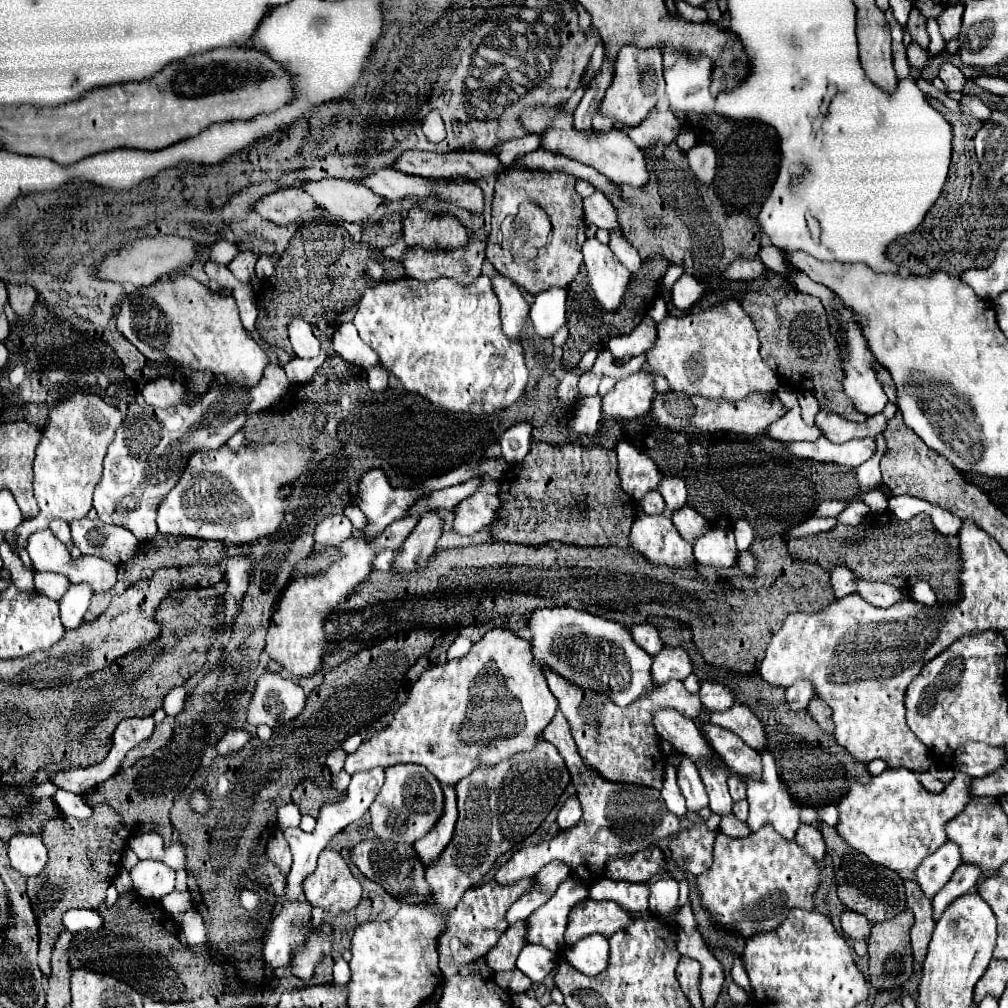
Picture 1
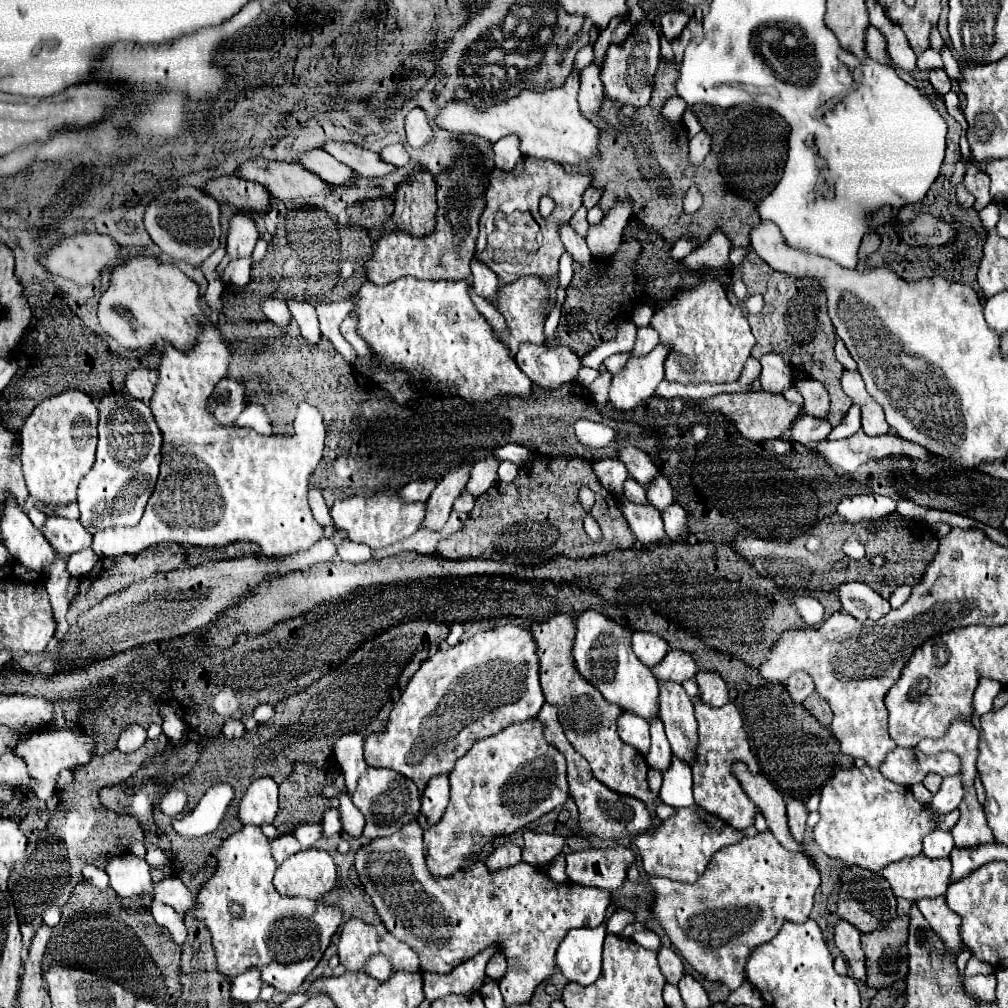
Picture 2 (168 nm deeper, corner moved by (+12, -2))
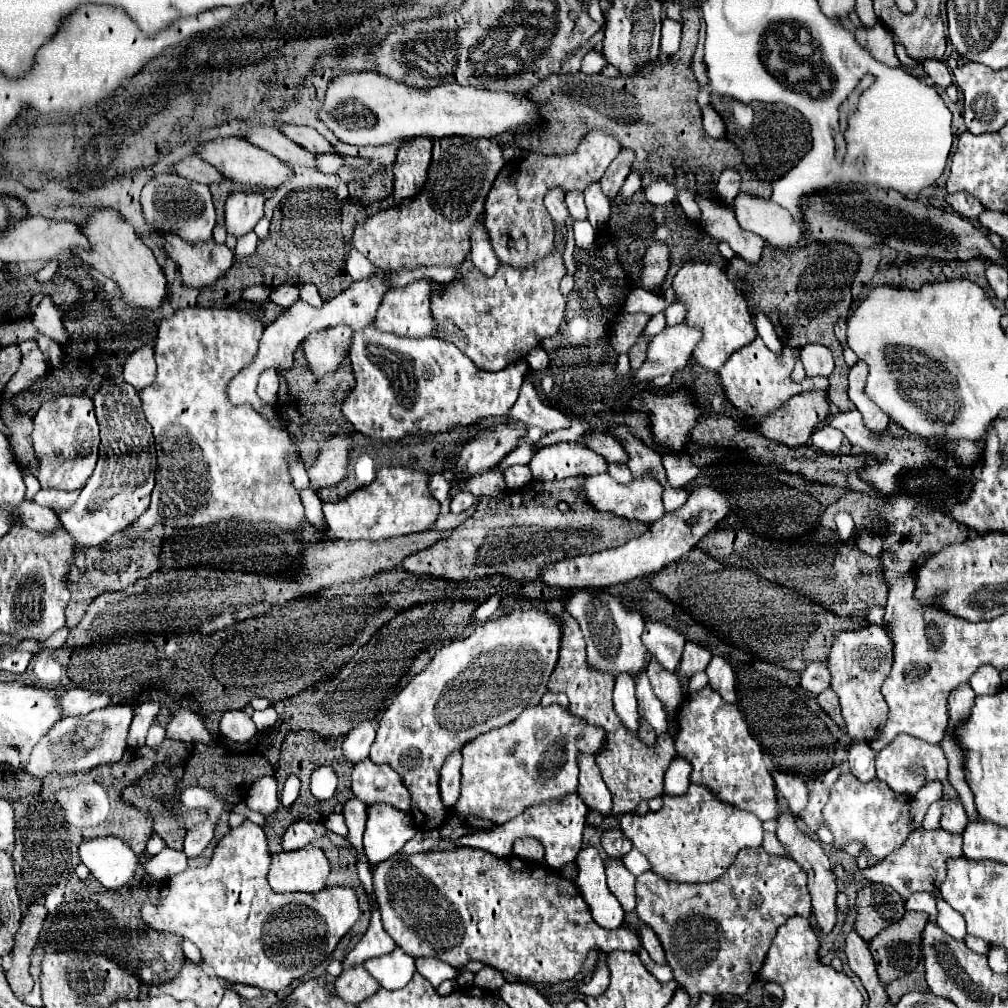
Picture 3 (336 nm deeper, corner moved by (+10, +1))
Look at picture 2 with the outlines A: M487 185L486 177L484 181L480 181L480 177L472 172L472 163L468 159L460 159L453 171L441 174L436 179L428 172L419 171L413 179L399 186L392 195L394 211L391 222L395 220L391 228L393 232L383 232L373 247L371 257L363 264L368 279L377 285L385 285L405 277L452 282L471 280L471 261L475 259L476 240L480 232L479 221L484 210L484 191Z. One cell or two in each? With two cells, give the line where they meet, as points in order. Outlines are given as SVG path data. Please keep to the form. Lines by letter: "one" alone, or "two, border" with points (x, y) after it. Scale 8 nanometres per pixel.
A: two, border (436, 179), (435, 196), (437, 211), (433, 231), (418, 237), (395, 227), (393, 228)

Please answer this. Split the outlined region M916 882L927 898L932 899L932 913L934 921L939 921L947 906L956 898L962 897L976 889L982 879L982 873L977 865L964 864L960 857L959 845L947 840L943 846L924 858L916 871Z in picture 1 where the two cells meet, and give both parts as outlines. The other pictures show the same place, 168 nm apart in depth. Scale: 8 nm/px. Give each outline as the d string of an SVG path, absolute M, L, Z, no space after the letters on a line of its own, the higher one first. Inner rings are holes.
M947 840L943 846L924 858L916 871L916 882L923 894L933 899L950 881L951 875L962 864L959 845Z
M960 864L951 875L950 881L932 899L934 921L939 921L939 917L942 917L947 906L956 898L974 891L981 879L982 873L977 865Z

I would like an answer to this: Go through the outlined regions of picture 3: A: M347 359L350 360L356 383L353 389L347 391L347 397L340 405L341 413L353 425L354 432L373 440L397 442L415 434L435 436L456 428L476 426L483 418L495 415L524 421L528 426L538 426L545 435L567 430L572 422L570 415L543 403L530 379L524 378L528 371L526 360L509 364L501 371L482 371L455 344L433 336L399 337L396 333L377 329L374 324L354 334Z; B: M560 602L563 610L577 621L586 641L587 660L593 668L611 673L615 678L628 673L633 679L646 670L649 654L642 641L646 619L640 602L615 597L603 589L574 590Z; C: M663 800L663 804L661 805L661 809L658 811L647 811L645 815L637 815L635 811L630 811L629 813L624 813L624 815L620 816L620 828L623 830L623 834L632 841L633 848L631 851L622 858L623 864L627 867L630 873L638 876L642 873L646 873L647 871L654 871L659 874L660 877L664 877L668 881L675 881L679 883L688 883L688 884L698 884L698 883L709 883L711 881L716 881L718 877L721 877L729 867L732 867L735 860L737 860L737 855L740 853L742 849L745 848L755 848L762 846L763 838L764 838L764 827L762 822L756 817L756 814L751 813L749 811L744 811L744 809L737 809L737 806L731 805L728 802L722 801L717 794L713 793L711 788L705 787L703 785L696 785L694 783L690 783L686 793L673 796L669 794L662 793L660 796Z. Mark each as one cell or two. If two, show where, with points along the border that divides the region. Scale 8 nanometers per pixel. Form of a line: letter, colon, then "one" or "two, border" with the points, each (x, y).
A: two, border (524, 378), (520, 384), (517, 398), (508, 410), (508, 415)
B: one
C: two, border (633, 847), (645, 855), (650, 865), (650, 870)

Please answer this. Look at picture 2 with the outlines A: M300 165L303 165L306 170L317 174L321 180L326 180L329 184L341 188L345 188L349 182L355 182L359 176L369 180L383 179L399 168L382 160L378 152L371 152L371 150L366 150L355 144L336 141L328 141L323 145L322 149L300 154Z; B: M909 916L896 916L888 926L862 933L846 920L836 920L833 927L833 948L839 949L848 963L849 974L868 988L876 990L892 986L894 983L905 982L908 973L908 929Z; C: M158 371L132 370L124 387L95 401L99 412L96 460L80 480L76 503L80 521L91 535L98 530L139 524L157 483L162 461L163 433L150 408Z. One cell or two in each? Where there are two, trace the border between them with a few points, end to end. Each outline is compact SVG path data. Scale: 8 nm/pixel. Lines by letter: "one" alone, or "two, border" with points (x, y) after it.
A: two, border (322, 149), (346, 163), (360, 175)
B: two, border (862, 933), (859, 941), (865, 959), (865, 984)
C: two, border (124, 387), (124, 390), (135, 399), (149, 405)

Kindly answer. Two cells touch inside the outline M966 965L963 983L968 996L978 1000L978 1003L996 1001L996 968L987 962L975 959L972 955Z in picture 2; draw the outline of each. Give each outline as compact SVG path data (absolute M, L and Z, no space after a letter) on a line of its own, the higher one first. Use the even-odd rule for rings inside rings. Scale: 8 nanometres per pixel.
M972 955L967 961L967 967L965 968L965 977L971 978L977 975L988 975L996 973L996 968L993 968L991 964L982 962L982 960L975 959Z
M996 973L977 975L972 976L971 978L965 977L963 983L968 996L978 1000L978 1003L990 1003L996 1001Z

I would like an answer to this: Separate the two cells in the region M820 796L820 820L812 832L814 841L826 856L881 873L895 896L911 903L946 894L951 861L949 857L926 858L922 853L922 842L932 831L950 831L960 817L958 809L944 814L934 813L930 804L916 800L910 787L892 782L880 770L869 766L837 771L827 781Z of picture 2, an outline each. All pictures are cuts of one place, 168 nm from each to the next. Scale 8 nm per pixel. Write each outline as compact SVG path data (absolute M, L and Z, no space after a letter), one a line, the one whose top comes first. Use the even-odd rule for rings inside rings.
M869 766L837 771L833 778L827 781L820 796L818 807L820 820L812 830L814 841L826 856L838 858L847 865L860 866L876 873L881 873L886 866L898 860L919 856L922 853L922 842L927 834L935 830L950 831L960 817L958 809L944 814L934 813L930 804L921 804L916 800L910 787L892 782L880 770Z
M923 853L914 858L898 860L881 872L896 897L917 903L922 898L937 898L946 894L950 884L952 864L949 859L931 860Z

